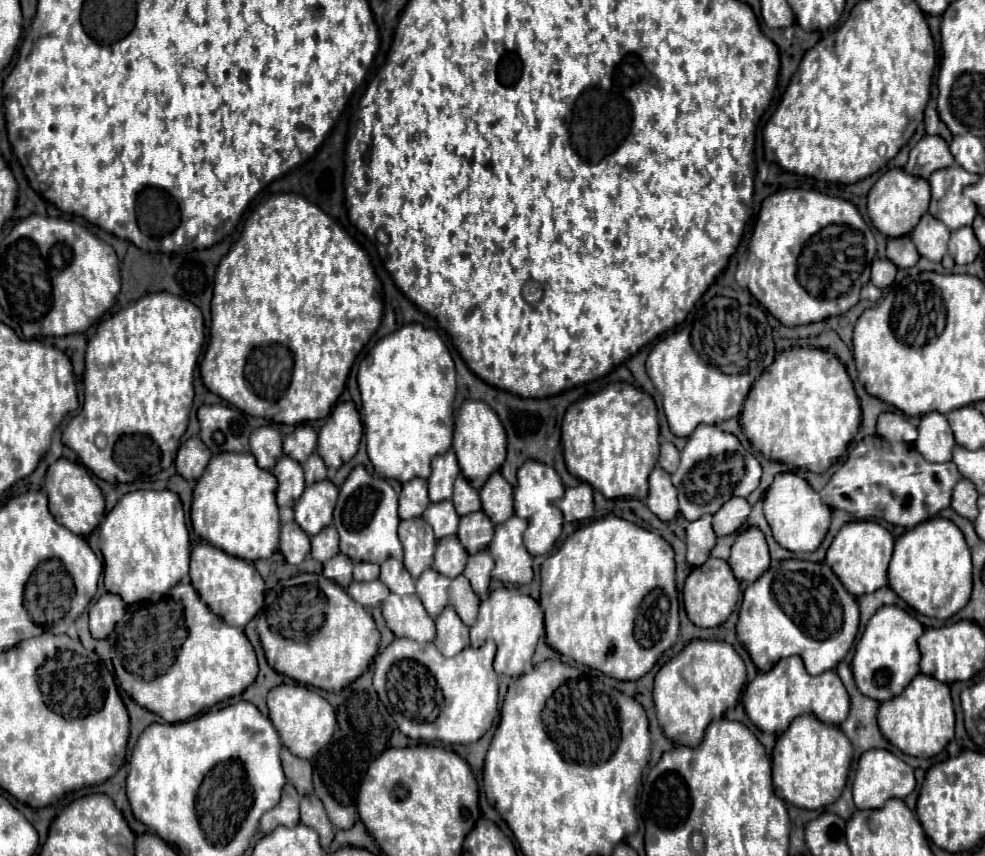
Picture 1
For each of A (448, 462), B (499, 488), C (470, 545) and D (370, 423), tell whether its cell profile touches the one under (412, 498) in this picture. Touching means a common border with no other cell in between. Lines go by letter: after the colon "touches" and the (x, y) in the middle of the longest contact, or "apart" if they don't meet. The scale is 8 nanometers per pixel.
A: touches (427, 491)
B: apart
C: apart
D: touches (415, 477)

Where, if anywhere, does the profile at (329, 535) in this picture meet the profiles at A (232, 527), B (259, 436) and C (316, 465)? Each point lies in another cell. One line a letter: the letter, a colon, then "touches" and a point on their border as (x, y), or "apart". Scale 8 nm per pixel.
A: apart
B: apart
C: apart

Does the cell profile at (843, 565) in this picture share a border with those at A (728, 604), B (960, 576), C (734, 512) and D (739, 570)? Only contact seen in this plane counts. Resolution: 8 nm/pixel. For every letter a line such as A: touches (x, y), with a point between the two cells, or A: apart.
A: apart
B: touches (888, 562)
C: apart
D: apart

